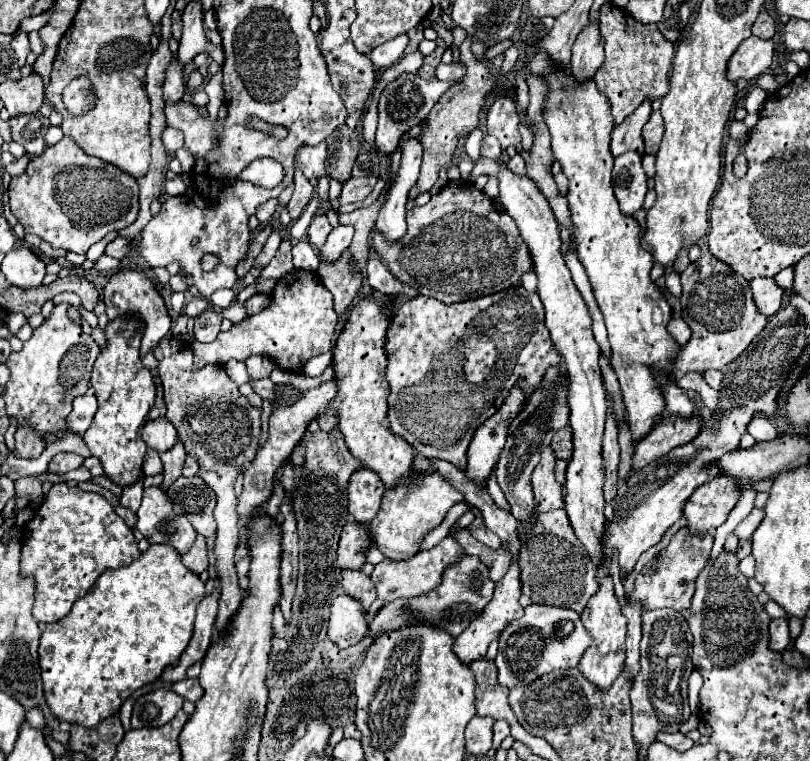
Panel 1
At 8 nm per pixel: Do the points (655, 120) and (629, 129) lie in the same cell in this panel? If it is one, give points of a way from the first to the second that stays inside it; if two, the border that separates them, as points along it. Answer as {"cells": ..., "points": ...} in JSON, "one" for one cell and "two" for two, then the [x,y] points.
{"cells":"two","points":[[643,154],[645,146],[641,135],[642,128],[646,125],[646,122],[648,122],[651,113],[653,112]]}

